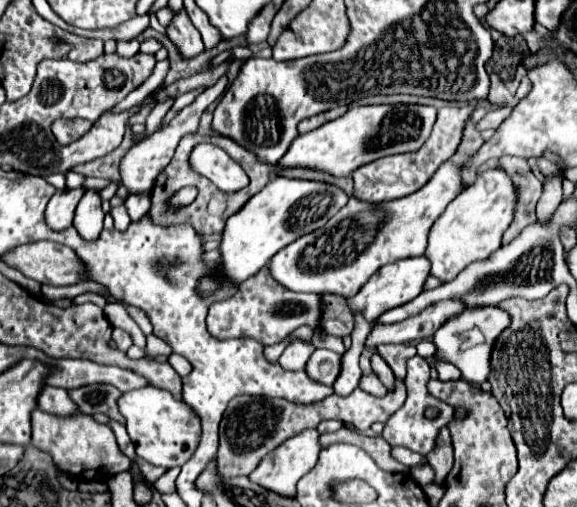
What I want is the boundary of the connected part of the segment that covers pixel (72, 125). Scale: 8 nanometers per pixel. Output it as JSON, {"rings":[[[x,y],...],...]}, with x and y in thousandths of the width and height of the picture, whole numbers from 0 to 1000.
{"rings":[[[99,235],[92,243],[92,266],[106,286],[120,286],[144,270],[161,243],[151,243],[147,235]]]}

